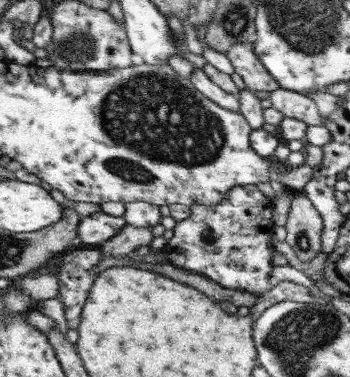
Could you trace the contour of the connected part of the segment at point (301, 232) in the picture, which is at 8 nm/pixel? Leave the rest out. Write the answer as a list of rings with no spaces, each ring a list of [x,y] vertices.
[[[293,191],[291,193],[290,208],[287,214],[287,219],[284,224],[285,231],[285,241],[288,246],[292,248],[294,256],[298,258],[301,262],[308,262],[321,252],[320,248],[320,235],[322,234],[322,219],[320,218],[319,212],[312,206],[312,203],[301,193]]]

